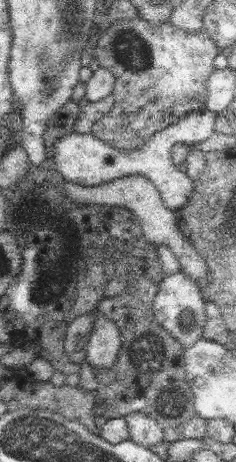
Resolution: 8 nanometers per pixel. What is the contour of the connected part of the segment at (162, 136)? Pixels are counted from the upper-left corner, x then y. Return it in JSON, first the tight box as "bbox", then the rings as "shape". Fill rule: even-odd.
{"bbox":[53,109,217,213],"shape":[[[207,109],[191,111],[191,113],[183,115],[181,119],[177,119],[175,125],[169,125],[169,127],[157,131],[153,137],[143,141],[143,145],[135,147],[133,151],[115,149],[107,141],[101,141],[101,139],[93,137],[91,133],[85,135],[85,133],[73,131],[71,135],[57,139],[57,143],[53,145],[53,163],[63,181],[75,183],[81,187],[103,185],[107,181],[115,181],[119,177],[127,177],[127,175],[135,175],[135,173],[145,175],[145,179],[151,181],[155,185],[155,189],[161,193],[161,199],[167,209],[171,209],[173,213],[189,211],[193,207],[195,183],[191,183],[187,173],[181,173],[179,167],[173,165],[171,147],[175,143],[191,145],[191,143],[201,143],[201,141],[209,139],[215,129],[215,125],[213,125],[215,119],[217,119],[217,113],[213,113],[213,111],[207,111]]]}

